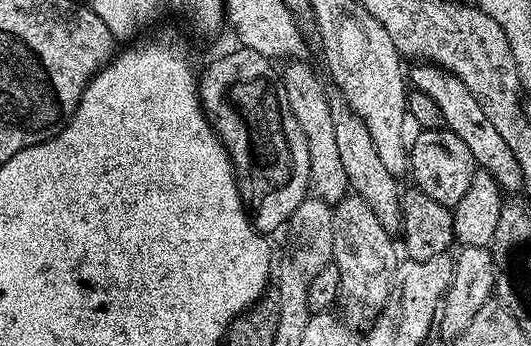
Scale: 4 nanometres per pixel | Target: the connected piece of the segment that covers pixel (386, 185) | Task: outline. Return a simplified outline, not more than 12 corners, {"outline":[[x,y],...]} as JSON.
{"outline":[[336,86],[328,89],[335,143],[350,189],[384,229],[402,220],[398,179]]}

